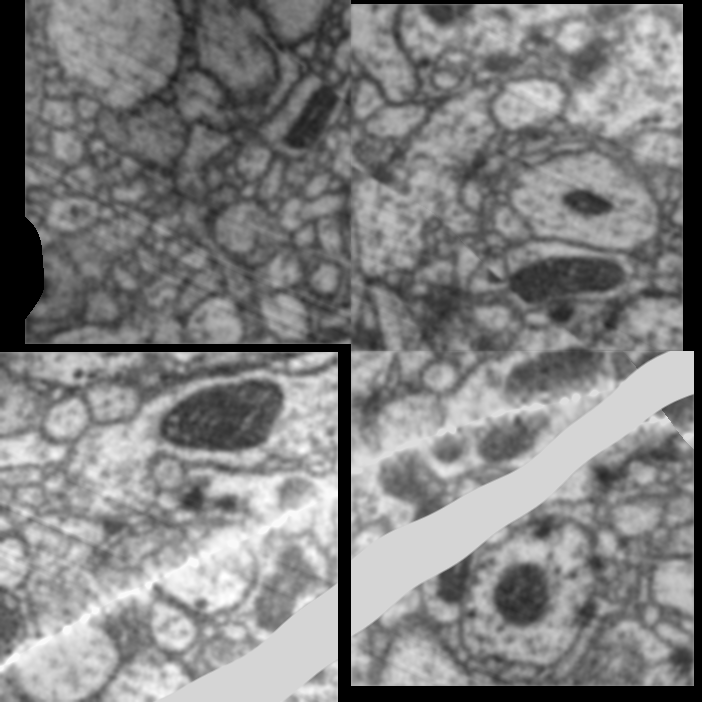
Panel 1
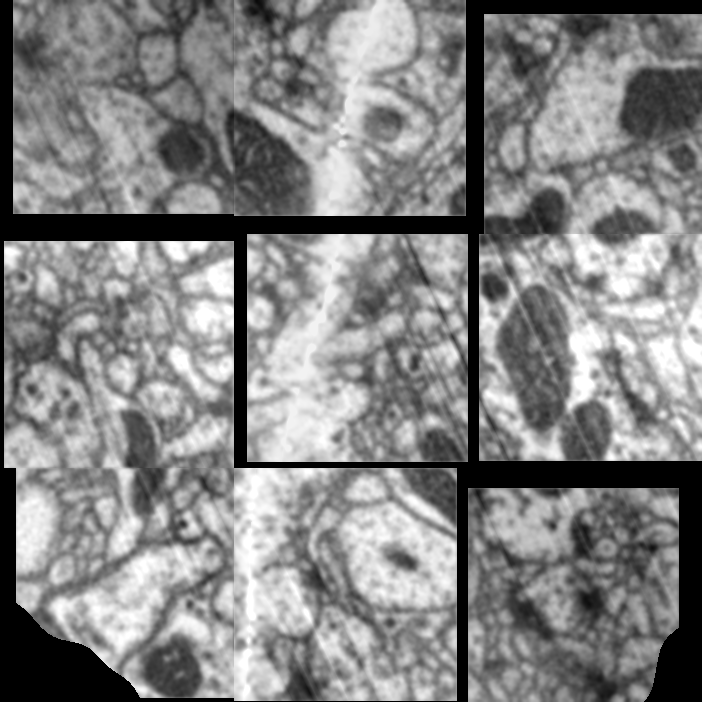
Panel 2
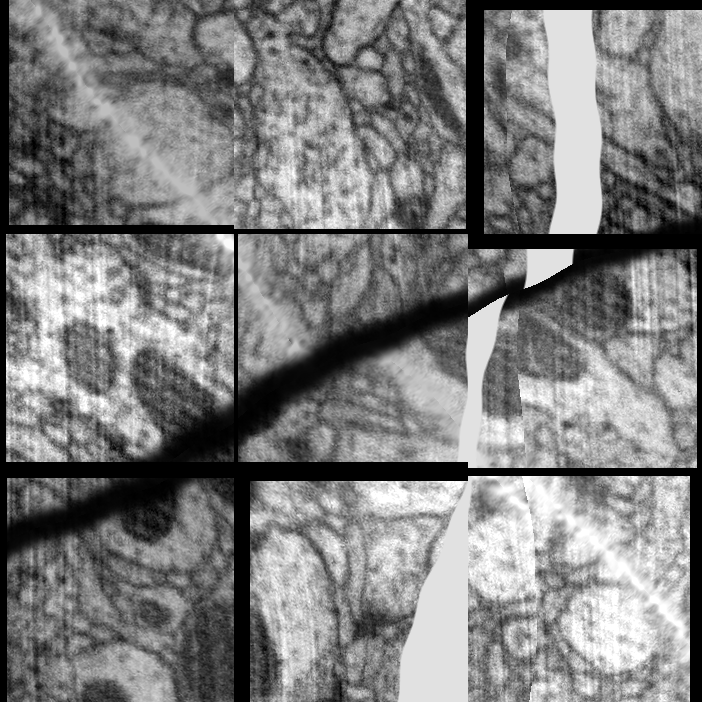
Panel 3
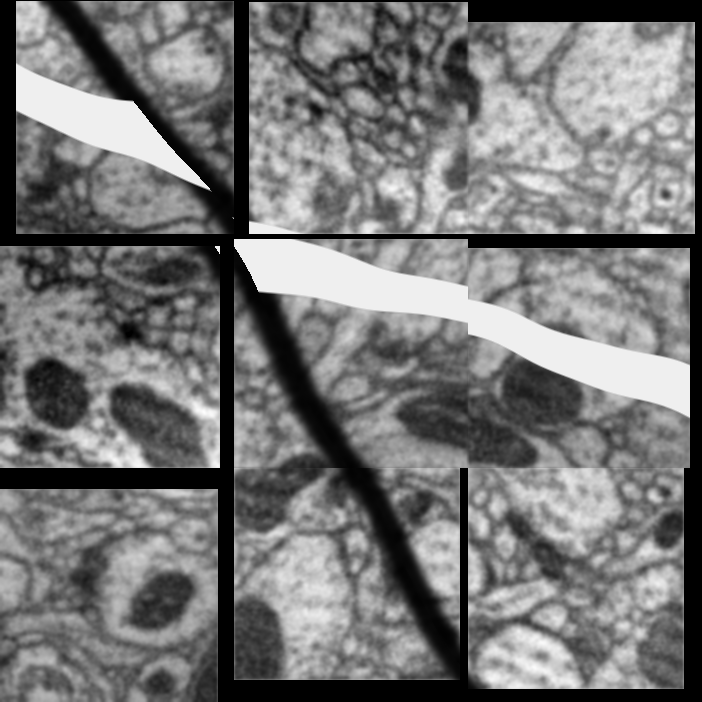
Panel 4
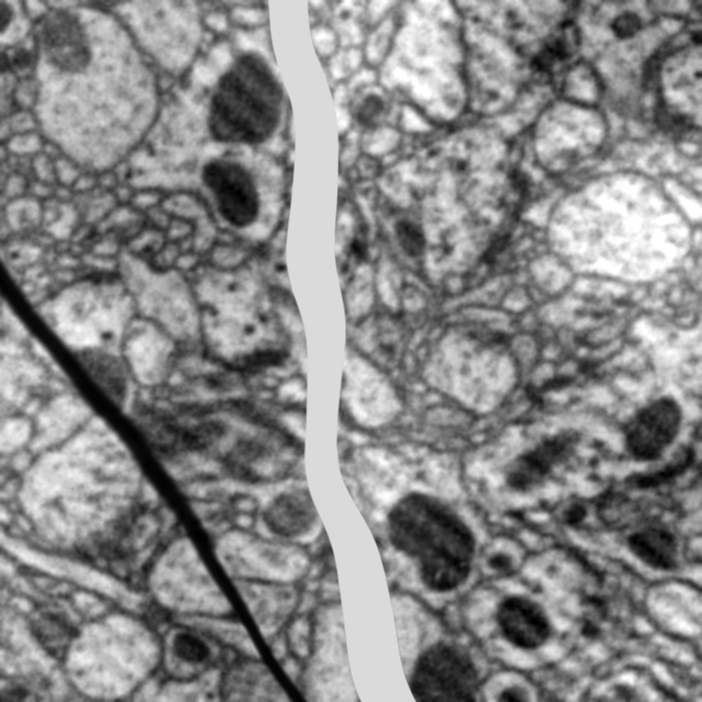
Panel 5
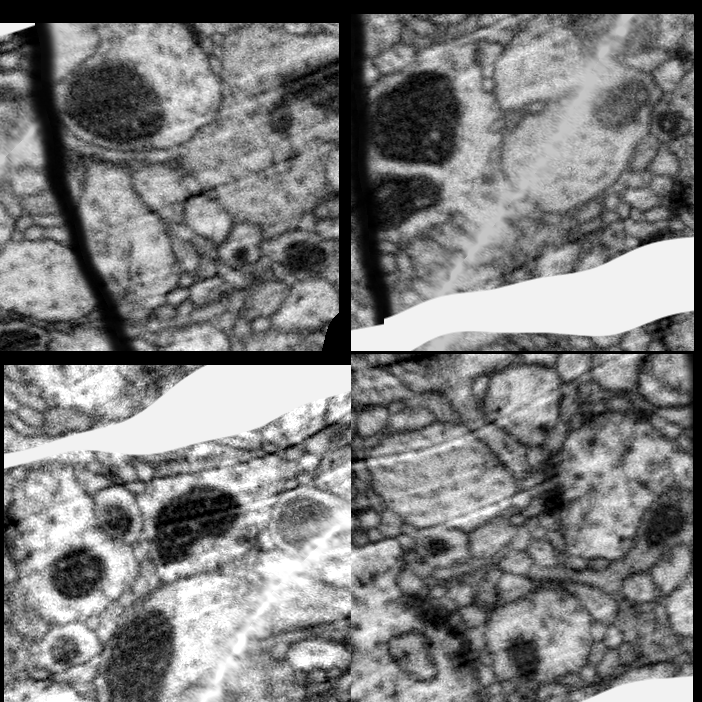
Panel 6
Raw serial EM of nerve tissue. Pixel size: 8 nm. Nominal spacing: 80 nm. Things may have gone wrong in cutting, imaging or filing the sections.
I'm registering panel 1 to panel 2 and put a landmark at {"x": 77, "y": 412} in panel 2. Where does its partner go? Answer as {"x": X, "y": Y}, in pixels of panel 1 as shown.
{"x": 243, "y": 108}

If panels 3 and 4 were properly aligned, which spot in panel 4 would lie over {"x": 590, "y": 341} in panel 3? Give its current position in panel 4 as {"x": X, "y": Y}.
{"x": 539, "y": 430}

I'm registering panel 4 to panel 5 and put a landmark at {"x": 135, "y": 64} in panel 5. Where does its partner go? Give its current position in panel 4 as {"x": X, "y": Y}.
{"x": 578, "y": 47}

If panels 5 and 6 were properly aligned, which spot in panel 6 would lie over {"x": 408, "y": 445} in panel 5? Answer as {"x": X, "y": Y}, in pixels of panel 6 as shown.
{"x": 252, "y": 451}

